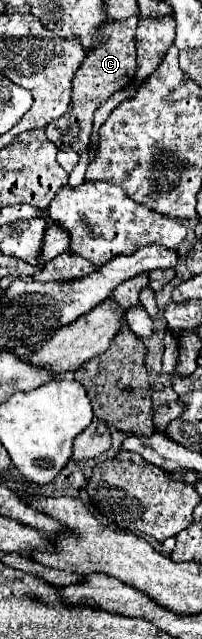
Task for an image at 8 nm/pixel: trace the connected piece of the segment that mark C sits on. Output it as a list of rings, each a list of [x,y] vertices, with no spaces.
[[[137,17],[125,19],[125,21],[113,21],[105,23],[101,27],[101,35],[105,35],[105,43],[97,43],[93,51],[87,51],[85,63],[77,69],[77,75],[73,77],[73,87],[71,87],[71,101],[69,101],[69,111],[61,117],[49,123],[45,127],[47,139],[51,139],[61,151],[81,151],[89,145],[91,137],[91,125],[93,125],[93,113],[95,109],[109,99],[115,91],[127,87],[133,81],[135,75],[135,31],[137,31]]]

